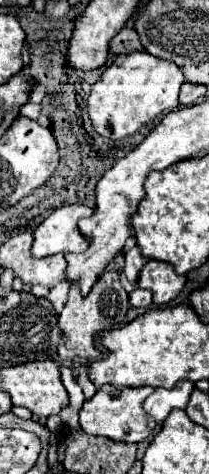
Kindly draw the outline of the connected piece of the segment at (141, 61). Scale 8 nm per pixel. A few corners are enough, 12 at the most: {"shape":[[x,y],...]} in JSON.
{"shape":[[147,51],[119,55],[87,111],[107,139],[179,107],[183,71]]}

